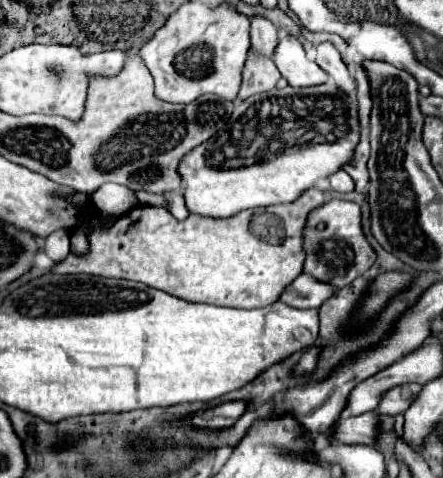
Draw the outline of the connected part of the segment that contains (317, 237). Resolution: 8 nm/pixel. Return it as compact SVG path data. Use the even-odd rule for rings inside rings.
M328 200L318 208L314 208L308 214L302 238L304 238L304 252L306 252L303 272L316 278L318 282L330 284L336 290L348 286L352 278L362 276L376 260L376 254L368 244L360 226L360 206L354 202ZM346 274L352 274L352 278L346 278Z

